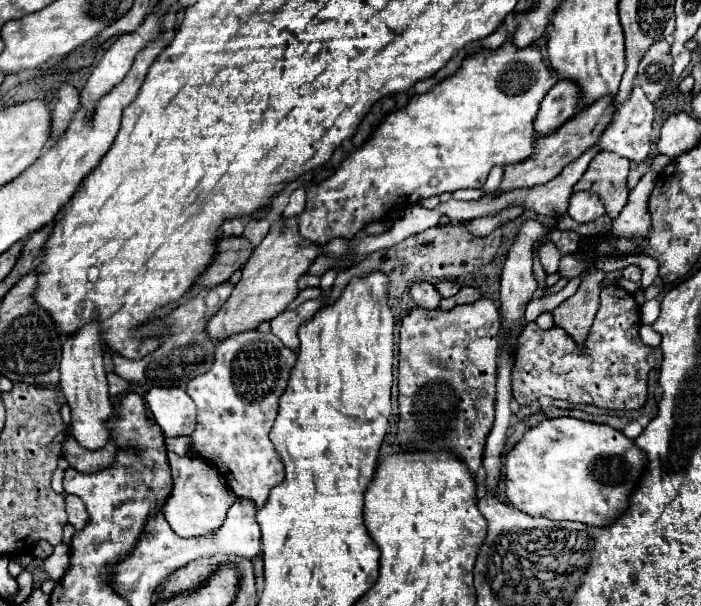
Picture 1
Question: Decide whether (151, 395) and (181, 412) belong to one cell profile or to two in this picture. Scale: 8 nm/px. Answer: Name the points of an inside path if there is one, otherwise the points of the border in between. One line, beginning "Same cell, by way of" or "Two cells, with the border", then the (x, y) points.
Same cell, by way of (166, 398)

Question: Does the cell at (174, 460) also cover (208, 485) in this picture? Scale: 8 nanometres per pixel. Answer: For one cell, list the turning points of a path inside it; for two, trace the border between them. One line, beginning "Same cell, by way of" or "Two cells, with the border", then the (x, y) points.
Same cell, by way of (200, 475)

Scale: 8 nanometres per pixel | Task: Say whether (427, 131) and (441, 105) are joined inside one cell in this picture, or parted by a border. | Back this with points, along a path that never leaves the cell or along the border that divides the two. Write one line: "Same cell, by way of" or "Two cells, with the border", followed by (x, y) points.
Same cell, by way of (431, 135)

